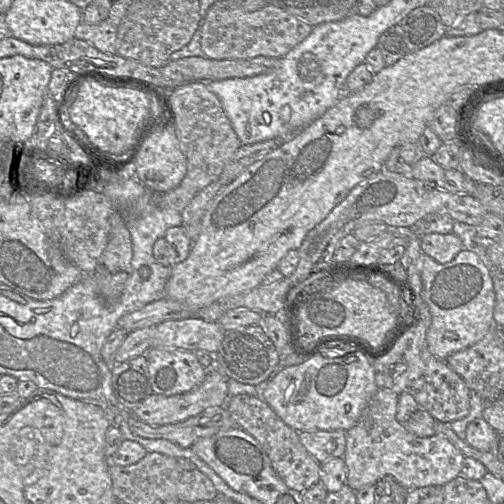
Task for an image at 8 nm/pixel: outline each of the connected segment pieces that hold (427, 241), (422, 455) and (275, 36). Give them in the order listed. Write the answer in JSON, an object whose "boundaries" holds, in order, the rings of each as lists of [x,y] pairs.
{"boundaries":[[[[431,233],[422,236],[420,248],[424,254],[439,264],[451,262],[464,249],[461,238],[454,233]]],[[[378,388],[359,421],[346,432],[344,463],[346,484],[358,491],[391,477],[407,490],[423,487],[442,487],[461,475],[463,453],[445,437],[434,435],[420,438],[410,433],[396,419],[399,395]]],[[[236,1],[215,2],[207,11],[201,35],[201,49],[213,60],[245,59],[258,56],[282,58],[311,33],[313,27],[275,6],[247,12]]]]}

